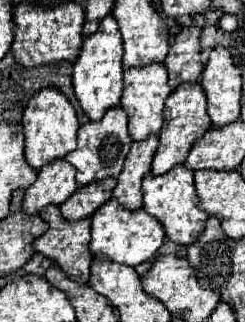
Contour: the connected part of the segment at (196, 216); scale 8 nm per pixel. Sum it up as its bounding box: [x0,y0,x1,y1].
[142,164,206,246]

